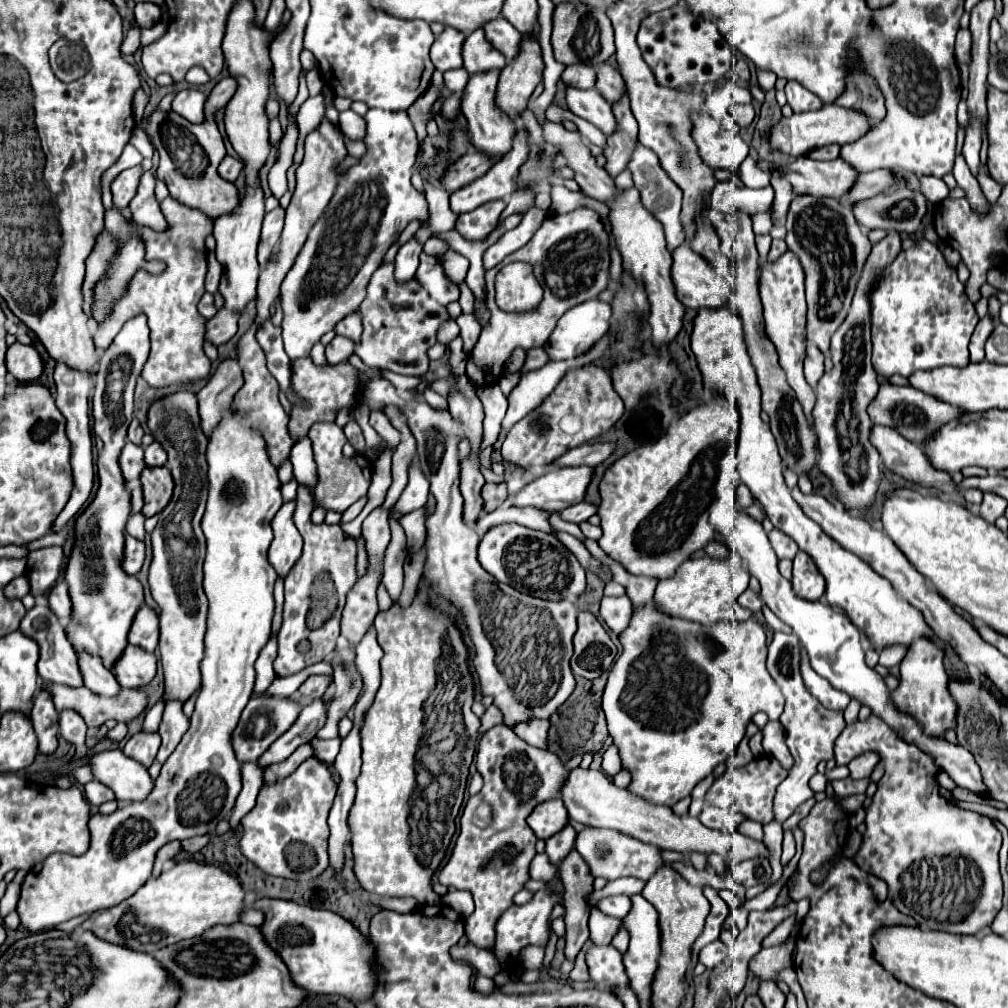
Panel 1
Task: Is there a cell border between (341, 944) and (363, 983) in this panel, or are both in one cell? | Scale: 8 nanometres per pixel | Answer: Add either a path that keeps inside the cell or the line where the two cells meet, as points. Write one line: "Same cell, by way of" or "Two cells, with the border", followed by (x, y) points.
Same cell, by way of (351, 964)

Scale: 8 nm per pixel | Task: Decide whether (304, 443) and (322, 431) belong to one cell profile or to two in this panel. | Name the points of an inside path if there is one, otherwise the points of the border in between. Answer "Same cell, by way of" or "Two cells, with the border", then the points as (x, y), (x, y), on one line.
Two cells, with the border (308, 435), (312, 442), (313, 456), (315, 457), (315, 462), (317, 463), (317, 468), (319, 471), (319, 483), (315, 488), (315, 495), (313, 496)

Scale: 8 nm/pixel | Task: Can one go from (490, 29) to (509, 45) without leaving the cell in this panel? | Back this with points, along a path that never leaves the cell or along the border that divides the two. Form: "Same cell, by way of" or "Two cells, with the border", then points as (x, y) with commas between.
Same cell, by way of (494, 34)

